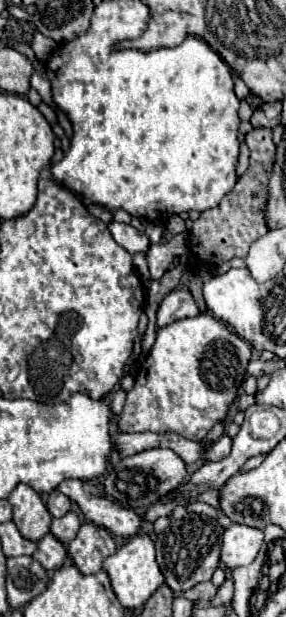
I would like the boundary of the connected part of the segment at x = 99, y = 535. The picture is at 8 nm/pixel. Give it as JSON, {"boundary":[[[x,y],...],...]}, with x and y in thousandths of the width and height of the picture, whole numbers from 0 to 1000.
{"boundary":[[[318,846],[283,849],[262,875],[234,885],[255,914],[290,930],[339,930],[360,921],[360,908],[409,891],[409,878],[381,859],[360,853],[332,853]]]}

